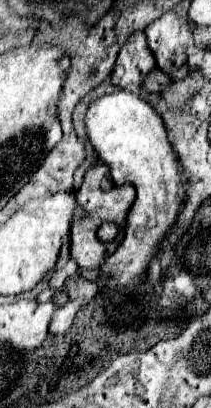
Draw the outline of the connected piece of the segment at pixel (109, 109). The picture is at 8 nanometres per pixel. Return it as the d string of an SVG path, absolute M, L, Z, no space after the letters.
M117 89L109 95L95 99L87 109L85 127L87 127L89 143L93 145L95 153L99 155L99 161L109 167L113 183L115 185L131 183L137 189L137 199L135 199L135 203L129 211L129 217L127 217L125 239L117 247L117 251L111 257L107 257L101 265L101 271L109 277L107 279L109 289L133 289L139 283L141 275L145 273L153 251L159 247L163 237L169 233L169 229L177 221L177 213L179 213L179 207L181 207L183 195L185 195L185 173L181 171L175 151L171 149L171 145L167 141L167 133L165 133L165 125L163 125L161 115L145 99L141 99L135 91Z

